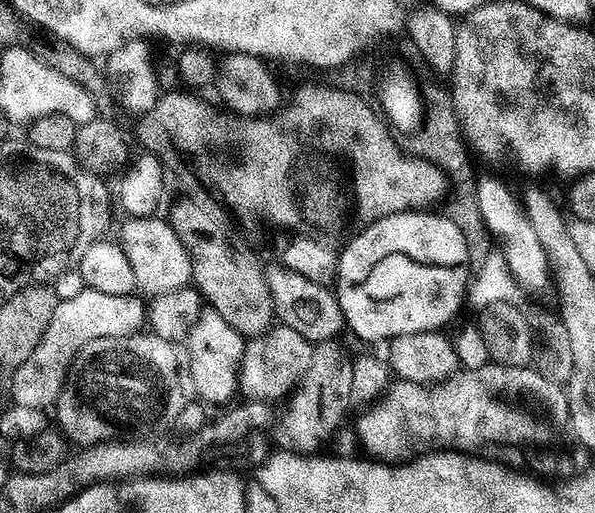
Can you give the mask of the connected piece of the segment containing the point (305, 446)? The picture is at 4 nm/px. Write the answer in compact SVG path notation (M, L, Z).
M318 343L314 345L312 363L308 371L298 382L290 401L290 418L286 421L286 429L290 432L290 441L299 453L314 455L318 449L338 428L346 417L346 408L351 408L350 371L351 366L342 362L342 353L334 343Z

